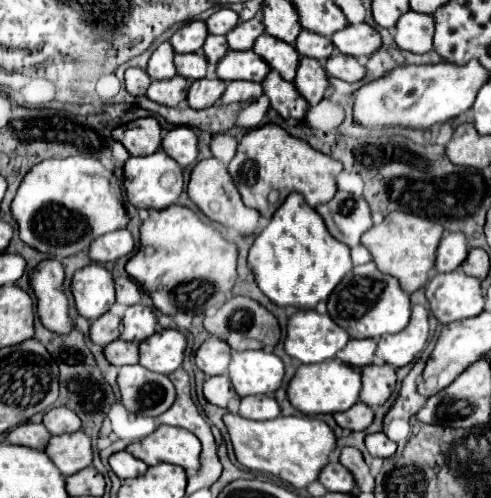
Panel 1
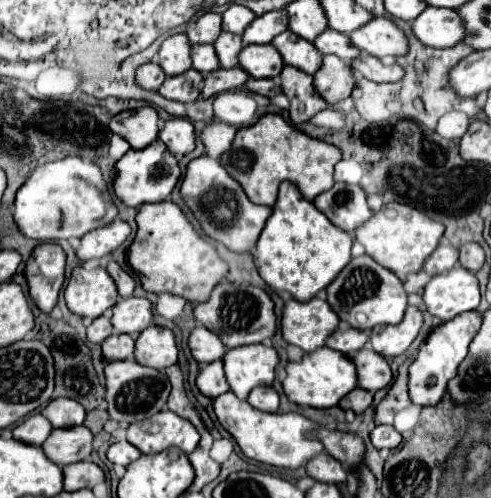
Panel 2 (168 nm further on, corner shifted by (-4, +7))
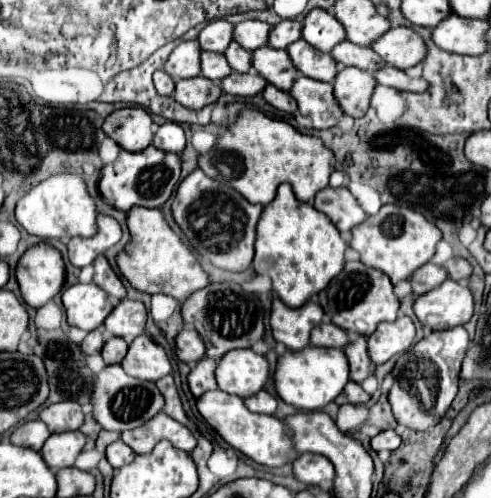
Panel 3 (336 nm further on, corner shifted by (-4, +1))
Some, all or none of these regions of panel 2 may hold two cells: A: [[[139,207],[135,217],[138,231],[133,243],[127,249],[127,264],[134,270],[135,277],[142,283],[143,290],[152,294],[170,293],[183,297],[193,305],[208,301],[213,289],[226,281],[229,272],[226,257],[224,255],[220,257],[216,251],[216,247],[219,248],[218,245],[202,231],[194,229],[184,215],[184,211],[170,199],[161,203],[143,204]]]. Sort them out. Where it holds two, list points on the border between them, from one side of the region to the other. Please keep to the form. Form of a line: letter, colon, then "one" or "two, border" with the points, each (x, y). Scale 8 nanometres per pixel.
A: one

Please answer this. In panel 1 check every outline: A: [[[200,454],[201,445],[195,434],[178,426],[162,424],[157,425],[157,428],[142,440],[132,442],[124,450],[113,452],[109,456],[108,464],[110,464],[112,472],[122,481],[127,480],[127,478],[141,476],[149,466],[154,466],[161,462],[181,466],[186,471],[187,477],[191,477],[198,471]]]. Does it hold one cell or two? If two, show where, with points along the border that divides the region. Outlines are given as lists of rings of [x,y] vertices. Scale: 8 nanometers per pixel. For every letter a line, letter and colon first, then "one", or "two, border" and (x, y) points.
A: two, border (124, 449), (141, 459), (148, 466)

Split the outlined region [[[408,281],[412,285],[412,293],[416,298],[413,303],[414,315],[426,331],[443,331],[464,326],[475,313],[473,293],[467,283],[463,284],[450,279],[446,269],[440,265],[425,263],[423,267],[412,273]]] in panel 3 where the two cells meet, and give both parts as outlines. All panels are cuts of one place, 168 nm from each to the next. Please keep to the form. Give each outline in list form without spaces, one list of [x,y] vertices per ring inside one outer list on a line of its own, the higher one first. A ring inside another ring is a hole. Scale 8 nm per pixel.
[[[425,263],[423,267],[412,273],[408,281],[412,285],[414,298],[417,298],[420,295],[424,295],[424,293],[428,293],[431,289],[439,287],[448,278],[448,273],[444,267],[434,265],[434,263]]]
[[[450,278],[439,287],[418,296],[413,305],[414,315],[426,331],[464,326],[475,313],[473,293],[467,283]]]

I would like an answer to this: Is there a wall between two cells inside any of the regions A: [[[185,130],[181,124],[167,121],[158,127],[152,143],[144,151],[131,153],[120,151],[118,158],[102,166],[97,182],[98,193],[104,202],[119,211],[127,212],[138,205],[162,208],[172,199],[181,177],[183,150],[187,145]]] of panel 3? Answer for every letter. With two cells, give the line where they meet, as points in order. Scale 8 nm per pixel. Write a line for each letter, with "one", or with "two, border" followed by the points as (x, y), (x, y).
A: two, border (151, 144), (167, 152), (176, 152), (181, 155)

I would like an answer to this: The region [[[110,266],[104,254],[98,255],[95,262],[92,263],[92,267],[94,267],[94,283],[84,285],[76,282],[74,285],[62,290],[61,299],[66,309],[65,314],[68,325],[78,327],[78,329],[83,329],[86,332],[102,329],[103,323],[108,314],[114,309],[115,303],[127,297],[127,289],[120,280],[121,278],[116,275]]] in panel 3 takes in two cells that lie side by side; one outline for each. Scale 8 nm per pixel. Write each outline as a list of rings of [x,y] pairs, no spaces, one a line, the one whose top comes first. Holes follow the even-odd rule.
[[[104,254],[98,255],[95,262],[92,263],[92,267],[94,267],[93,281],[102,291],[106,292],[106,295],[108,295],[114,303],[117,303],[127,297],[127,289],[120,280],[121,278],[116,275],[110,266]]]
[[[76,282],[63,289],[61,296],[68,325],[86,332],[102,329],[115,306],[114,301],[95,283],[84,285]]]

